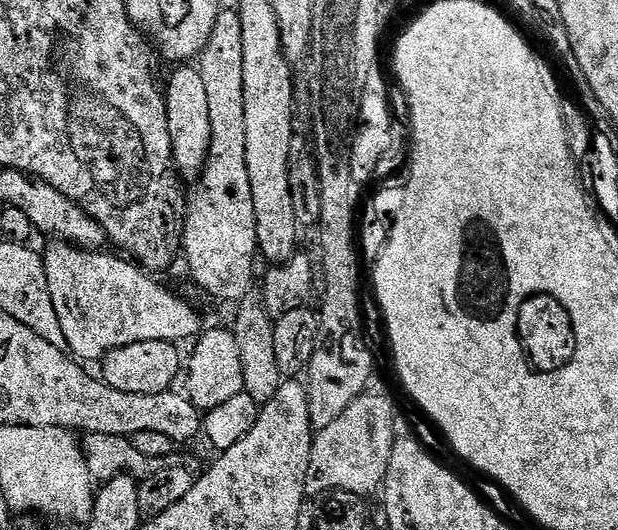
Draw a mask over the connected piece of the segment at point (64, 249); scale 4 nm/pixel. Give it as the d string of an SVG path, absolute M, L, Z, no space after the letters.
M66 241L53 242L57 243L43 251L47 289L51 293L55 313L59 313L59 325L63 325L65 347L78 360L100 361L109 351L123 345L135 345L139 341L167 341L181 345L184 344L184 339L193 341L202 334L201 317L196 309L179 296L172 295L167 288L160 287L153 280L156 278L142 270L136 262L120 254L108 255L108 250L105 249L86 249Z

